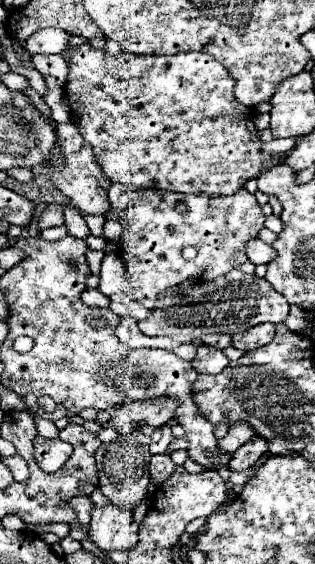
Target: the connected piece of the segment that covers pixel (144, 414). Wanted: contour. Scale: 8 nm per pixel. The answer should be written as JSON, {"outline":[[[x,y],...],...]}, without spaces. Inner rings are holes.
{"outline":[[[160,398],[150,402],[134,402],[130,408],[122,408],[122,412],[110,420],[110,424],[124,434],[130,434],[138,430],[140,426],[164,426],[176,410],[176,400],[172,398]]]}

